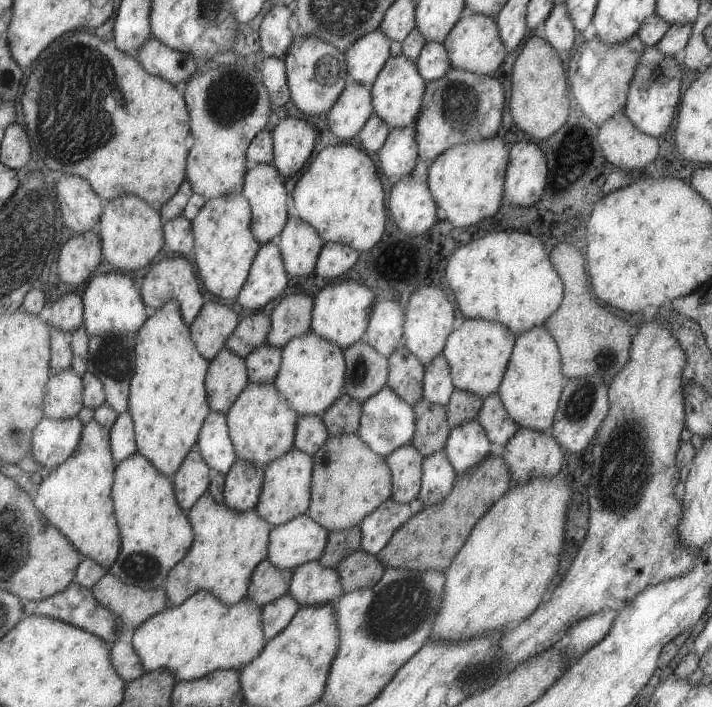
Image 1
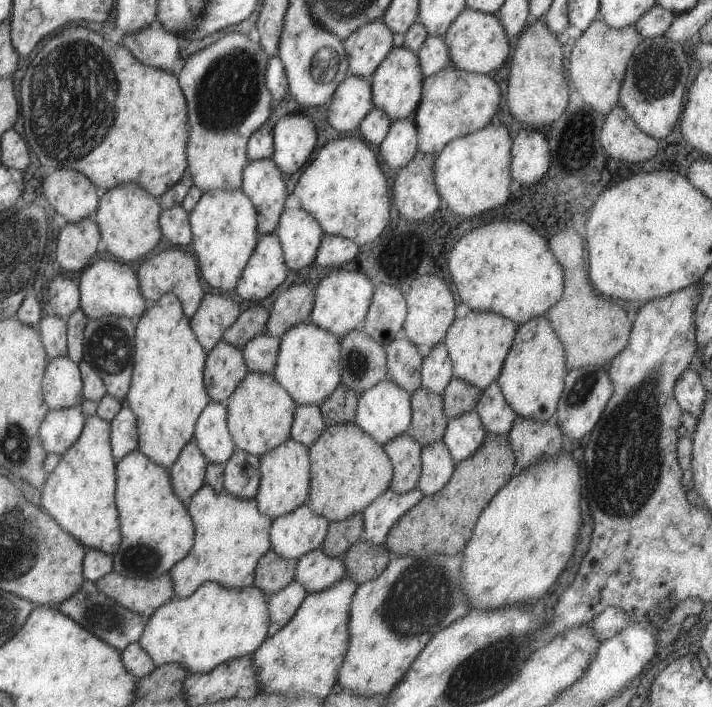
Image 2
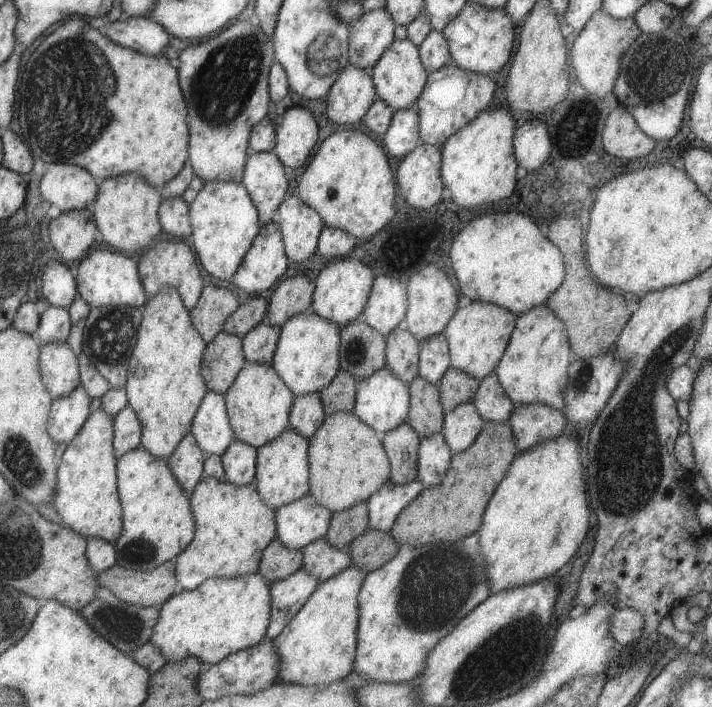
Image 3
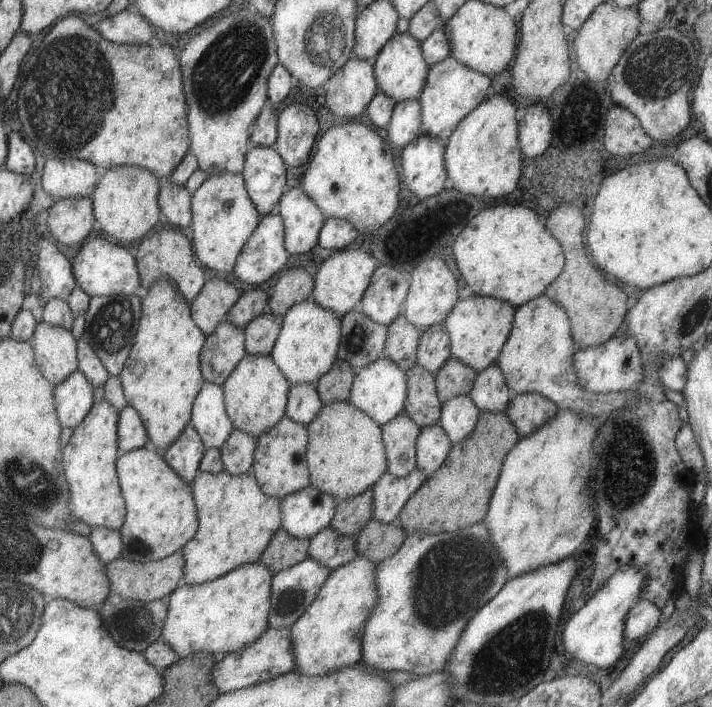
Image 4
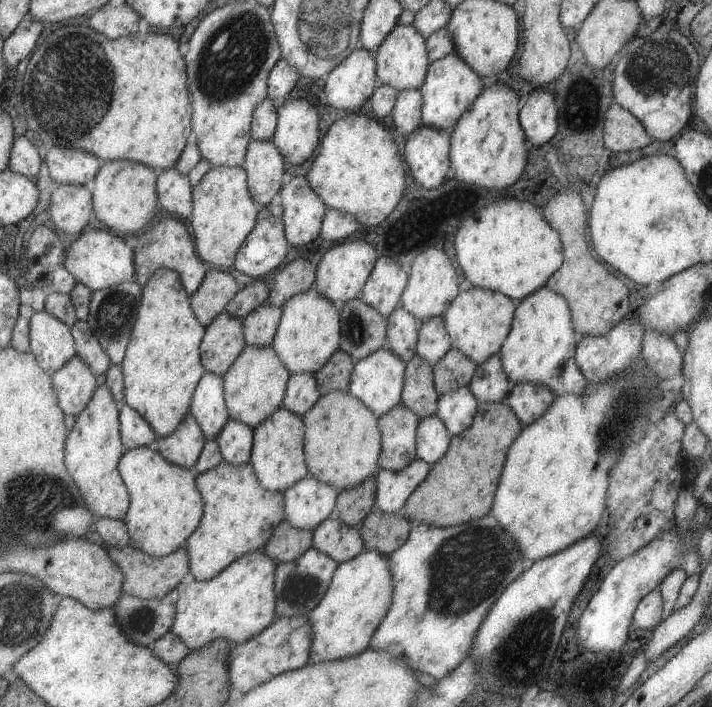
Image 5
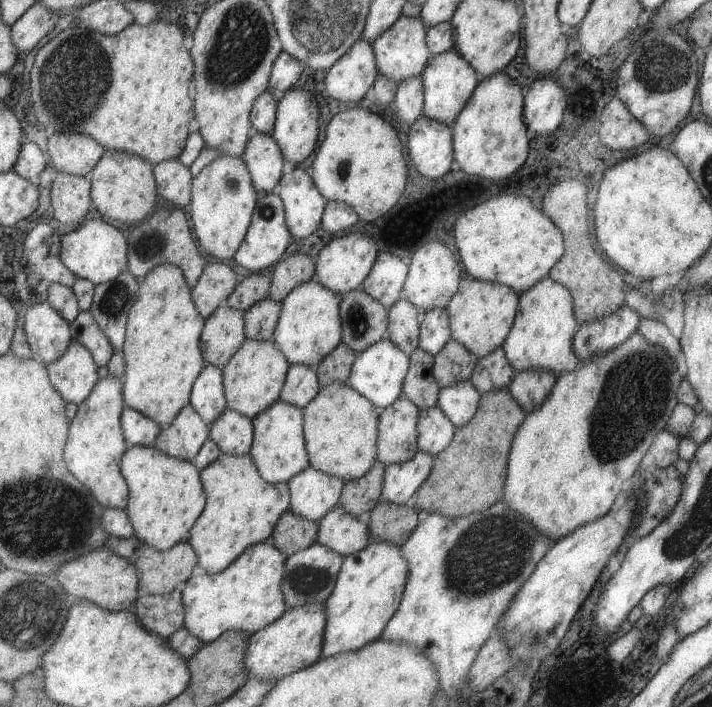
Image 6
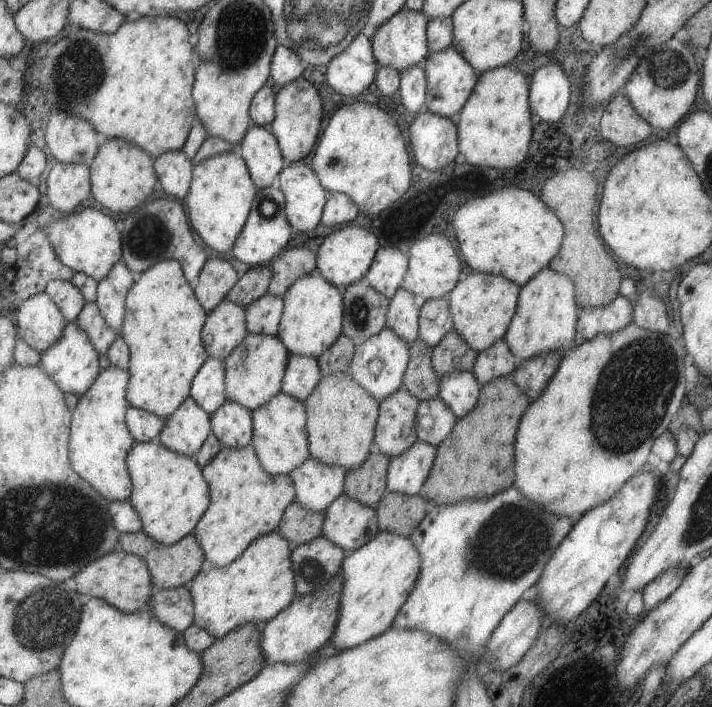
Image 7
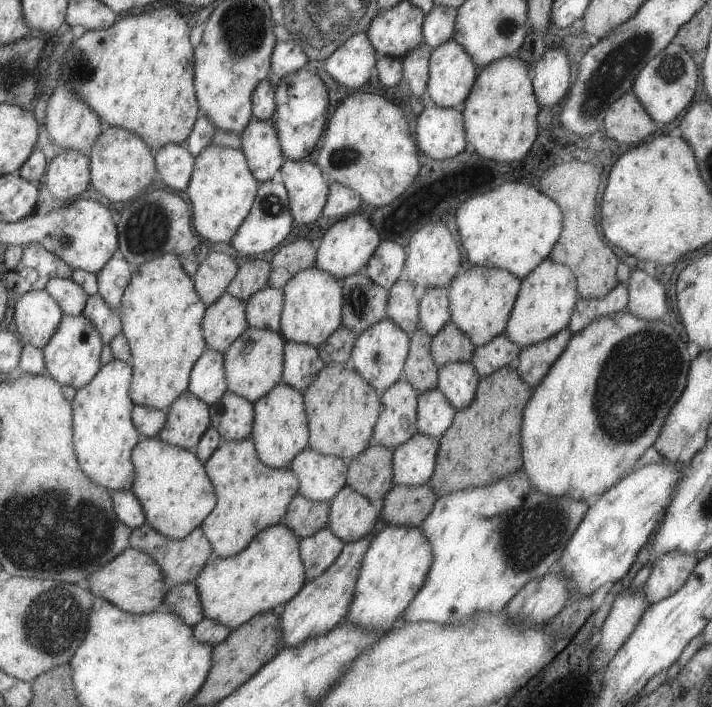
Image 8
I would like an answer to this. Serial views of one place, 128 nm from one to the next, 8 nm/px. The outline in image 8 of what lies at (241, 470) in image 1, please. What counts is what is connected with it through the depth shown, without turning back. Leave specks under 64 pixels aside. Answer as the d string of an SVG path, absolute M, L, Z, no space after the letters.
M225 391L217 402L208 406L210 426L225 441L250 438L253 413L253 405L249 400L229 391Z

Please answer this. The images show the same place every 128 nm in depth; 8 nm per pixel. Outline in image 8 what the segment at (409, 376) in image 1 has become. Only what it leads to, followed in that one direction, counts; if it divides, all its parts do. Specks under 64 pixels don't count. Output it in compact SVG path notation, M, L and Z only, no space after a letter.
M396 280L388 290L385 316L405 334L413 334L418 326L418 301L413 296L413 284L408 280Z

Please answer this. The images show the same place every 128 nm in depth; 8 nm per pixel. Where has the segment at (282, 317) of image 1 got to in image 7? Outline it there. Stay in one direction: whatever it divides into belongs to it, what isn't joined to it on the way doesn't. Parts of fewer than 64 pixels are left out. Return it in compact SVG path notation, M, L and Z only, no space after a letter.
M293 247L272 259L271 278L267 293L283 296L285 290L297 280L316 268L316 256L303 247Z

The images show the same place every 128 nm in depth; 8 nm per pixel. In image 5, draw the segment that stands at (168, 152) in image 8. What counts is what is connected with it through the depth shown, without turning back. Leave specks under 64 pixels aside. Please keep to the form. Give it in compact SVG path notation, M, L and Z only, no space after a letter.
M174 167L156 170L156 194L159 208L173 217L189 219L192 186L185 174L179 174Z

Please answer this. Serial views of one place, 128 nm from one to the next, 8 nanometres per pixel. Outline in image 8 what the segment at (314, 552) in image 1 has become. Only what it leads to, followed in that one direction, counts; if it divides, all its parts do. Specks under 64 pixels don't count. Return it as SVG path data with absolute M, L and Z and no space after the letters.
M307 446L295 455L287 467L297 477L299 494L313 502L328 502L346 485L346 463L337 456L319 454Z

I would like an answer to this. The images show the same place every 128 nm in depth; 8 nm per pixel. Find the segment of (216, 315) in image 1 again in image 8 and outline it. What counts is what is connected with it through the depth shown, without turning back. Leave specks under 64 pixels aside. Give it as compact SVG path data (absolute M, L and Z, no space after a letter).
M213 250L207 253L192 276L195 292L206 307L226 292L227 284L233 280L237 269L229 255Z

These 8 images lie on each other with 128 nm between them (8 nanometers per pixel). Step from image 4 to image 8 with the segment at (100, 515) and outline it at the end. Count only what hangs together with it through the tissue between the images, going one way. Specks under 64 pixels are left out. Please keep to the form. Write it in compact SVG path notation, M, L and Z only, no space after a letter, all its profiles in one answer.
M111 359L97 370L85 386L76 389L70 401L73 448L79 468L93 484L109 492L129 490L134 481L130 456L141 435L131 422L133 402L129 398L129 385L132 374L130 363Z

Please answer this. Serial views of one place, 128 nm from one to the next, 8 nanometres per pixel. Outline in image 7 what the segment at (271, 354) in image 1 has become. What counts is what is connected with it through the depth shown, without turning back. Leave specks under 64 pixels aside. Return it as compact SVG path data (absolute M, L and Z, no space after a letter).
M269 293L250 302L244 307L246 330L253 334L276 336L283 307L283 298Z

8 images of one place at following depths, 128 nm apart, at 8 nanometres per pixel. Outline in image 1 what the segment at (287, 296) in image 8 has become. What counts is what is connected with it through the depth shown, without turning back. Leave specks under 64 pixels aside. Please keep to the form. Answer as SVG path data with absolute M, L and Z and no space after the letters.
M307 330L305 334L289 339L280 351L281 364L273 382L275 388L298 416L322 415L344 392L345 361L342 349Z

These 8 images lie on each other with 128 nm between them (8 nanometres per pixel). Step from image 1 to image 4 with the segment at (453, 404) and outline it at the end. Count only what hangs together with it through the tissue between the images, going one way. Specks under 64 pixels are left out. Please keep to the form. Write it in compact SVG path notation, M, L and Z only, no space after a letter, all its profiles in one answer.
M450 356L434 375L437 398L443 403L453 396L467 395L475 376L473 368Z

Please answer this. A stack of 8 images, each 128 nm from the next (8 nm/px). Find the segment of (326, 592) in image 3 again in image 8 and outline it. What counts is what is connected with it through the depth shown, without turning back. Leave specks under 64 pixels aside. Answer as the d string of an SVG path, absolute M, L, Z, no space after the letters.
M384 525L371 538L369 548L363 554L359 574L344 621L361 628L371 628L377 632L391 629L403 609L425 584L425 576L431 566L432 554L429 542L420 526Z

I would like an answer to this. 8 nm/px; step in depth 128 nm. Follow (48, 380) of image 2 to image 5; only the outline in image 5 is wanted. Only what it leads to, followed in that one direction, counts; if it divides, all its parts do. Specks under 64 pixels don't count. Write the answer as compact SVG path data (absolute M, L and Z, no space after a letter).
M41 310L29 318L29 348L37 366L49 375L59 370L75 354L70 327Z

